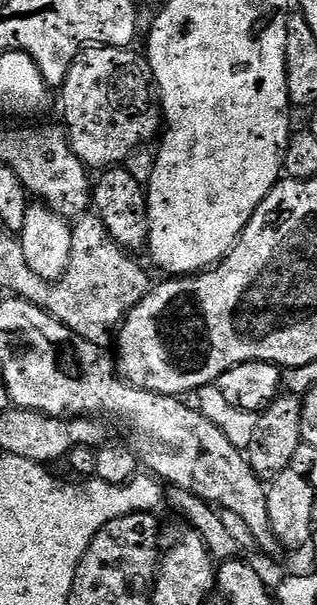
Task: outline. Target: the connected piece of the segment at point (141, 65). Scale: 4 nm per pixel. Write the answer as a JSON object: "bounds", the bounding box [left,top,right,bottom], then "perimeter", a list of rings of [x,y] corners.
{"bounds":[61,46,164,172],"perimeter":[[[88,46],[79,51],[61,87],[62,125],[73,152],[95,172],[126,163],[133,151],[154,143],[164,125],[153,68],[135,48]]]}

